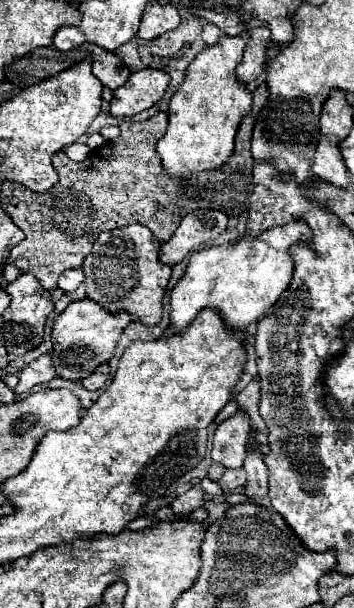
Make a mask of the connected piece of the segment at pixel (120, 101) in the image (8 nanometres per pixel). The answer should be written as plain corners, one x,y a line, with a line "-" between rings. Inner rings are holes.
145,68
145,70
133,72
129,82
115,90
111,100
111,114
117,118
135,116
155,106
163,98
169,82
171,78
163,70

